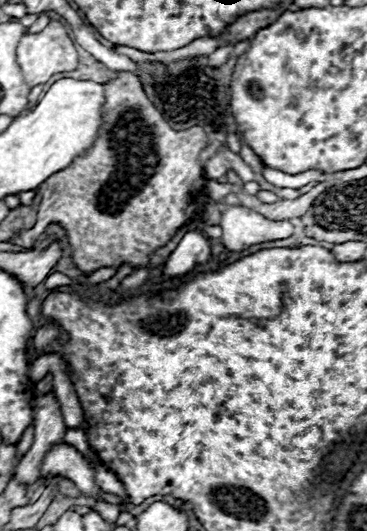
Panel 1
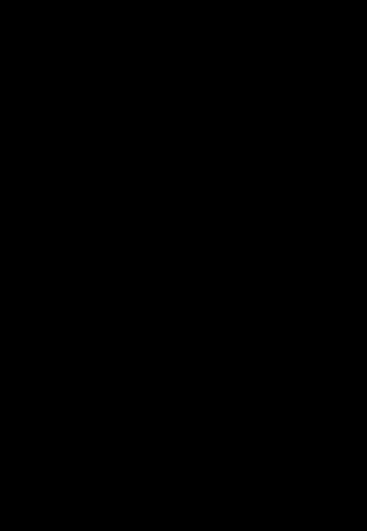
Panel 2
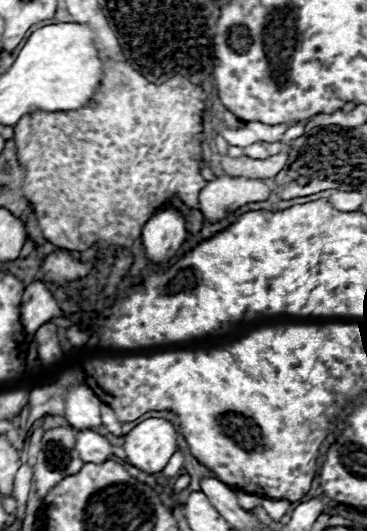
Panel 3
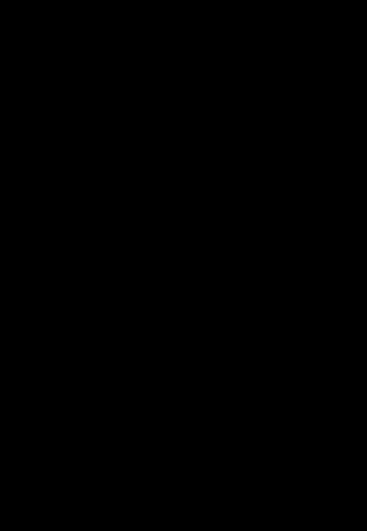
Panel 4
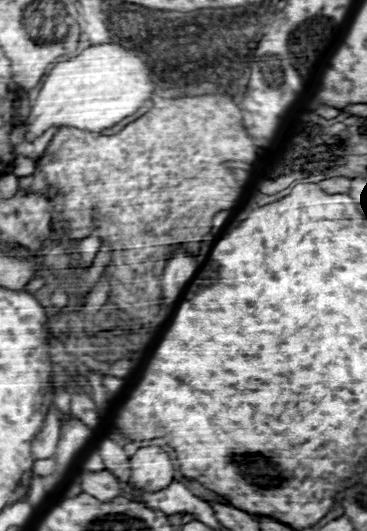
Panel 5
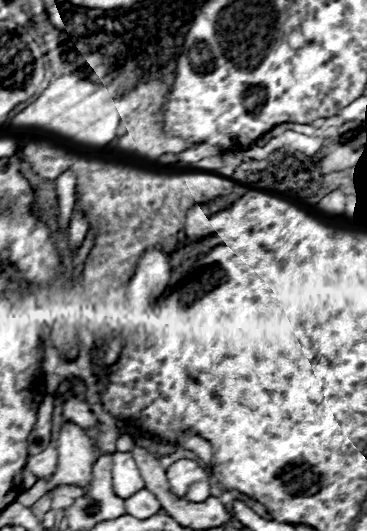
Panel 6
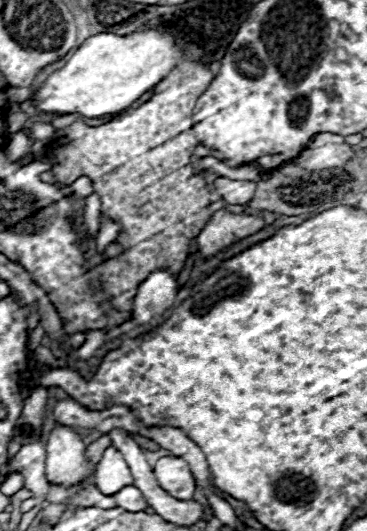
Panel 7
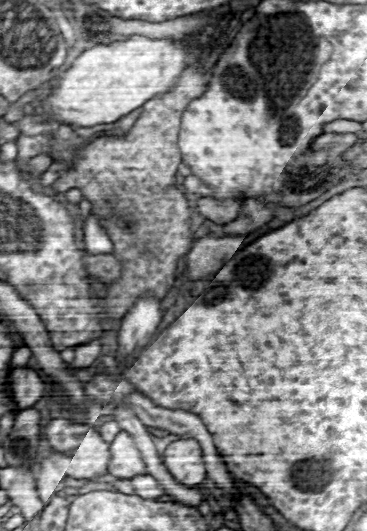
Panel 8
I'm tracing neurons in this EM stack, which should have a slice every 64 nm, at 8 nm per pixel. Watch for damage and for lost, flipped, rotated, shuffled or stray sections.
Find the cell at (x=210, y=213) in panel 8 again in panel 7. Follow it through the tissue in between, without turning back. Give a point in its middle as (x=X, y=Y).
(x=233, y=192)

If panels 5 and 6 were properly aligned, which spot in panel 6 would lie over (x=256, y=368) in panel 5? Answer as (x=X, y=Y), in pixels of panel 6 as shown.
(x=276, y=361)

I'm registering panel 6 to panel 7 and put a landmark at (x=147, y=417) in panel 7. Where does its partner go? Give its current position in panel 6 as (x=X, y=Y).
(x=160, y=418)

